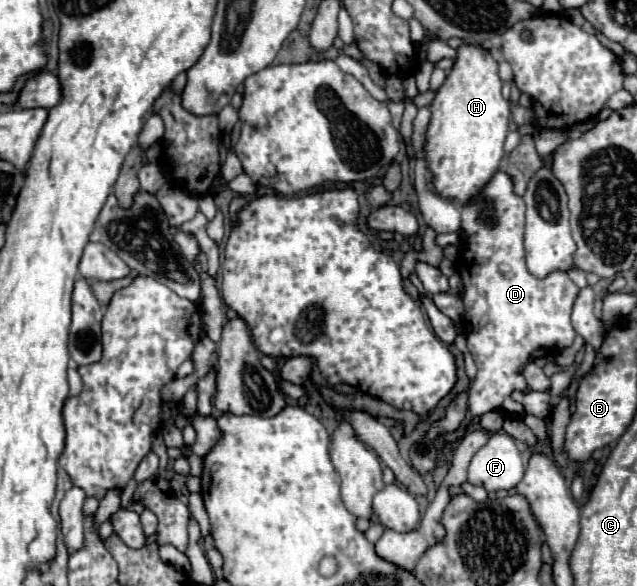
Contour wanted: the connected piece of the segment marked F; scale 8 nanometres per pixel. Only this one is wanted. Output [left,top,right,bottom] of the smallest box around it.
[469,431,525,493]

